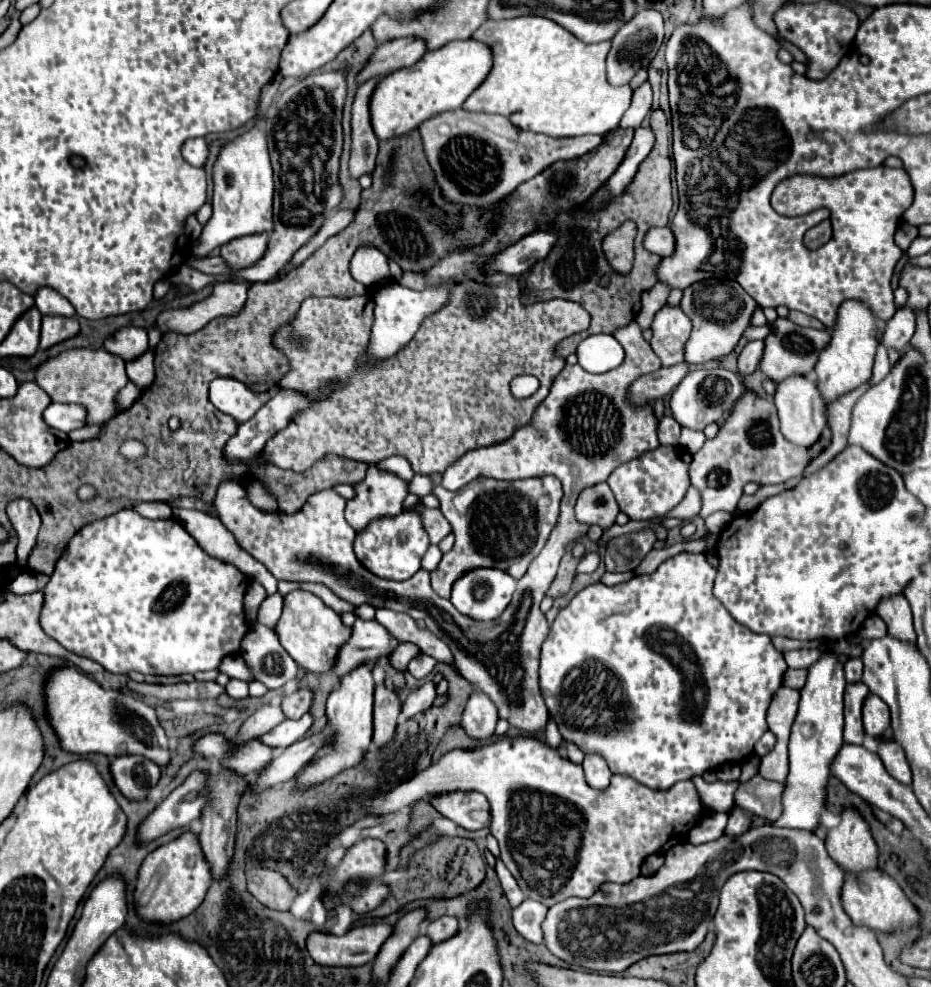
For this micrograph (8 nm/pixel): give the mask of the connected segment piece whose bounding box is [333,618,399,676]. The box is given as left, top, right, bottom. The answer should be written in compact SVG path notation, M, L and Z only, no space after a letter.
M357 618L349 642L341 648L333 672L345 676L361 664L375 664L379 658L389 656L399 642L379 626L379 622Z

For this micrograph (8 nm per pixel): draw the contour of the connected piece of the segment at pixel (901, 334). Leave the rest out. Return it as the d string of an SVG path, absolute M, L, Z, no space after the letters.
M903 304L897 308L897 312L887 320L885 330L883 330L883 346L887 350L903 350L911 336L915 332L915 312Z

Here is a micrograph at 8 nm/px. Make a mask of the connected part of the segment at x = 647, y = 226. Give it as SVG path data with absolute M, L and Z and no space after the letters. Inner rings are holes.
M661 108L651 112L651 130L655 134L655 146L649 152L649 156L639 164L639 170L633 178L633 182L627 186L621 198L613 200L607 208L595 212L595 214L559 214L559 218L553 222L555 228L559 228L561 238L553 246L551 254L537 262L529 274L523 276L523 282L527 284L525 298L527 302L537 302L537 300L547 300L547 298L567 298L583 304L589 314L591 314L591 326L585 332L579 332L575 336L565 338L559 346L557 352L561 356L575 354L577 346L581 340L585 340L591 334L601 334L601 332L613 332L617 328L623 328L625 324L633 322L635 316L639 314L641 308L641 294L651 288L657 282L657 268L661 262L659 254L649 252L643 246L645 234L655 228L655 226L667 226L669 224L669 214L673 210L673 190L671 190L671 156L669 156L669 144L671 144L671 128L667 122L667 116ZM625 220L633 220L639 226L637 232L637 256L631 274L625 278L617 274L615 270L607 270L607 260L603 256L603 238L617 230ZM609 274L609 284L603 286L601 278Z

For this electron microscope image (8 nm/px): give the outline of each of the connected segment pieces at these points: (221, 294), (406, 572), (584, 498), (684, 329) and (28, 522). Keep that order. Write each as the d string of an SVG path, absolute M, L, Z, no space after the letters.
M215 282L211 296L193 302L187 308L171 308L163 310L157 316L157 326L161 332L173 330L181 334L193 334L201 330L209 320L217 316L229 316L237 314L241 306L245 304L247 290L253 286L253 282Z
M415 506L405 508L395 518L377 518L367 526L367 530L359 532L353 542L355 556L367 570L371 570L379 578L387 580L407 580L411 578L419 568L421 560L429 548L427 532L423 530L423 520L419 518L419 510Z
M601 482L583 490L577 498L575 516L583 524L589 524L589 526L597 524L601 528L609 528L615 524L617 514L619 514L619 506L607 482Z
M663 304L655 314L651 348L661 358L663 366L673 366L683 362L683 346L691 334L691 318L683 314L681 304Z
M13 500L7 506L7 514L9 520L13 524L13 528L17 530L17 562L15 566L25 568L27 558L37 542L37 534L39 534L39 526L41 526L41 518L35 510L35 506L29 500Z

